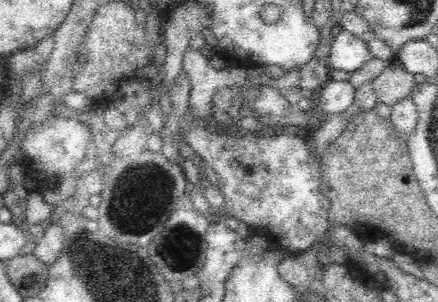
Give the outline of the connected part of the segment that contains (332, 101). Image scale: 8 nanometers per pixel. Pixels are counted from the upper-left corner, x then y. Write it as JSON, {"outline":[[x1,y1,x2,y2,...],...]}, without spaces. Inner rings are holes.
{"outline":[[331,80,322,86,315,113,320,116,337,116,353,109,355,88,350,81]]}

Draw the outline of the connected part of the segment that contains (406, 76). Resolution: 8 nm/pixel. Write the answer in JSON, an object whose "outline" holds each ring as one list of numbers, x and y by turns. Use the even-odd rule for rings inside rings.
{"outline":[[397,56,387,60,384,70,372,81,379,104,392,107,402,98,413,94,417,89,414,75,405,69]]}

